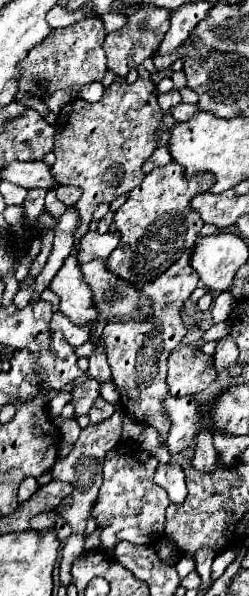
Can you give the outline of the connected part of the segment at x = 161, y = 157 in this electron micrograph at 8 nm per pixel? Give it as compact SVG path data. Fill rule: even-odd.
M157 148L157 150L151 154L151 158L143 164L143 174L149 174L153 168L165 166L165 164L169 164L169 162L171 162L171 154L167 152L167 148Z

